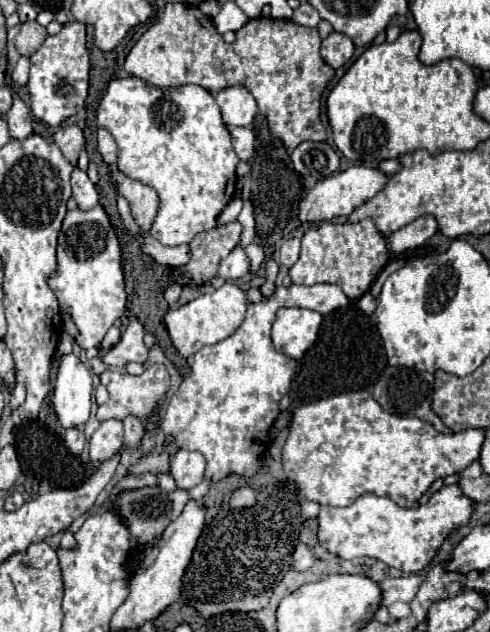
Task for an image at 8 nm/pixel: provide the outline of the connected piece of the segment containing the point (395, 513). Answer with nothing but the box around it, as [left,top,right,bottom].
[317,484,473,574]

